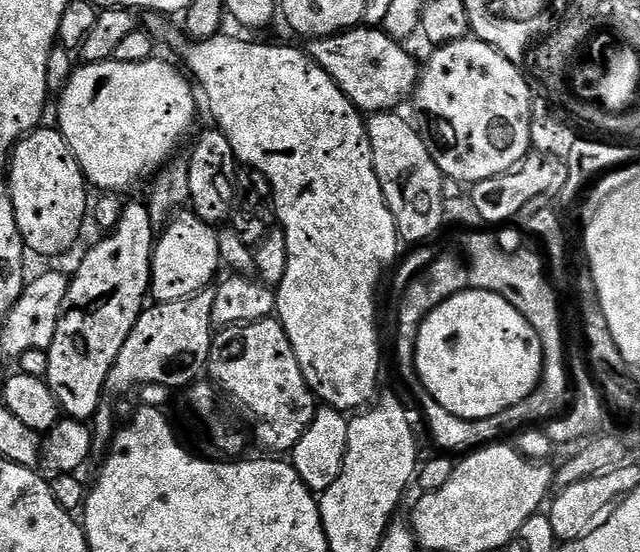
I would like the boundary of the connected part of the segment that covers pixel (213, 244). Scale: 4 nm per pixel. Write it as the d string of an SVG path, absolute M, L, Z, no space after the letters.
M178 214L160 232L153 248L151 295L158 303L185 299L197 291L206 290L218 278L217 267L222 266L217 231L197 215L183 214Z

